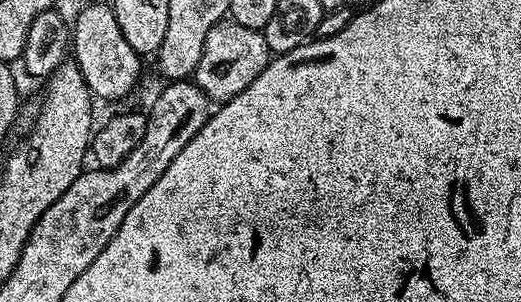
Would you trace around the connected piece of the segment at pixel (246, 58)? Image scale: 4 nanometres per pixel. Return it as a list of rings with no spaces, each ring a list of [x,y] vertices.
[[[226,17],[209,30],[192,82],[210,98],[211,104],[221,105],[232,101],[236,93],[244,93],[244,89],[248,89],[248,85],[252,85],[252,81],[256,81],[260,73],[264,73],[271,58],[268,41],[261,31],[244,29],[244,25],[236,25]]]

